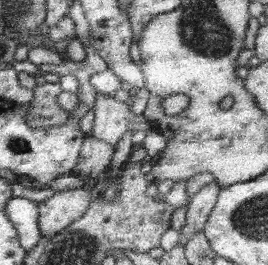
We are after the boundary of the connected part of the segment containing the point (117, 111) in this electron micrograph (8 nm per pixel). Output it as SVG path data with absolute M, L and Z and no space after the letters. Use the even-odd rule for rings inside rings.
M99 91L96 93L93 112L92 136L100 138L114 147L128 132L157 130L157 126L151 125L150 120L143 114L134 114L128 103L118 100L114 96L106 96Z

